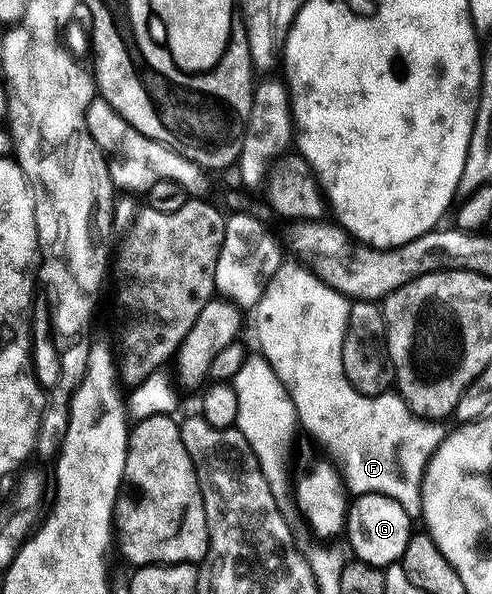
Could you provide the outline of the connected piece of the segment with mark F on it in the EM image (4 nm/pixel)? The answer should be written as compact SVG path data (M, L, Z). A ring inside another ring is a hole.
M283 260L272 274L260 300L253 309L255 315L255 338L259 341L258 353L277 372L277 380L285 384L293 400L293 408L299 417L300 427L308 430L323 445L328 459L339 471L343 485L352 495L380 494L389 496L405 508L413 520L423 512L419 493L423 487L423 473L436 448L445 437L444 423L414 414L398 393L362 394L353 388L349 376L345 376L345 364L341 360L341 348L347 335L347 321L351 302L341 292L329 288L308 270L302 262Z

